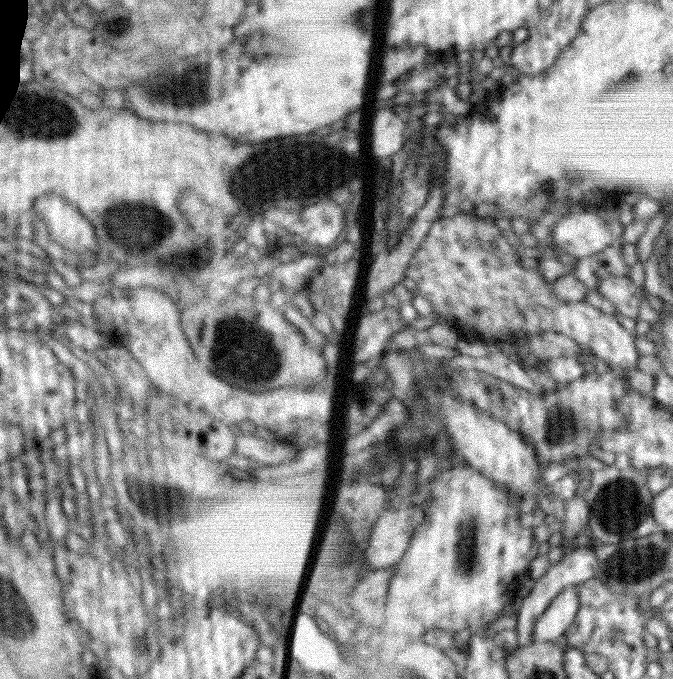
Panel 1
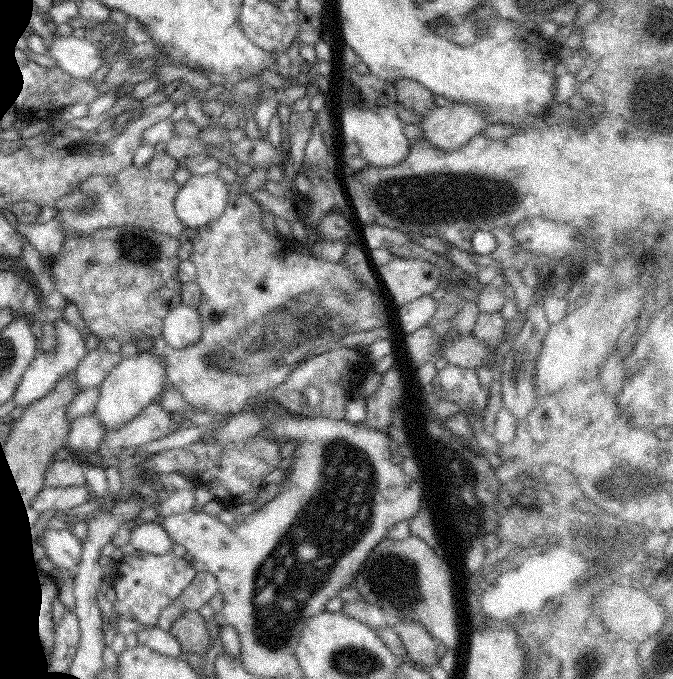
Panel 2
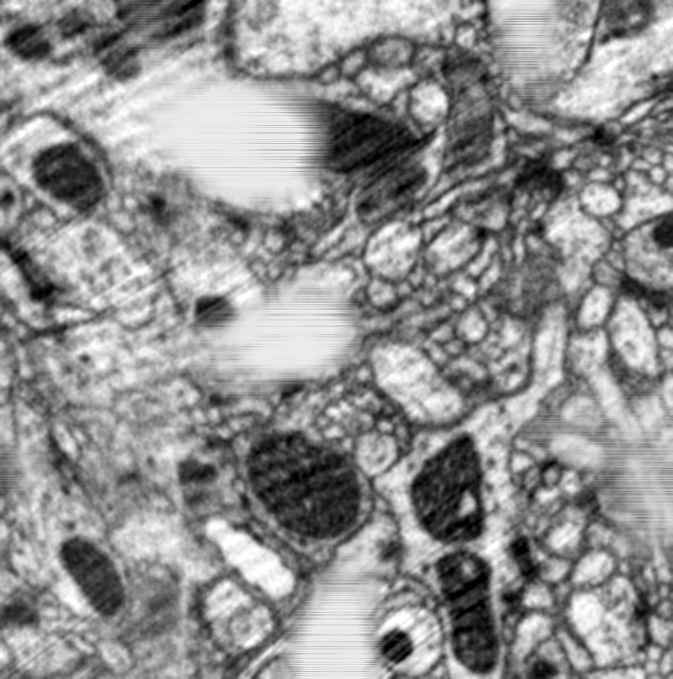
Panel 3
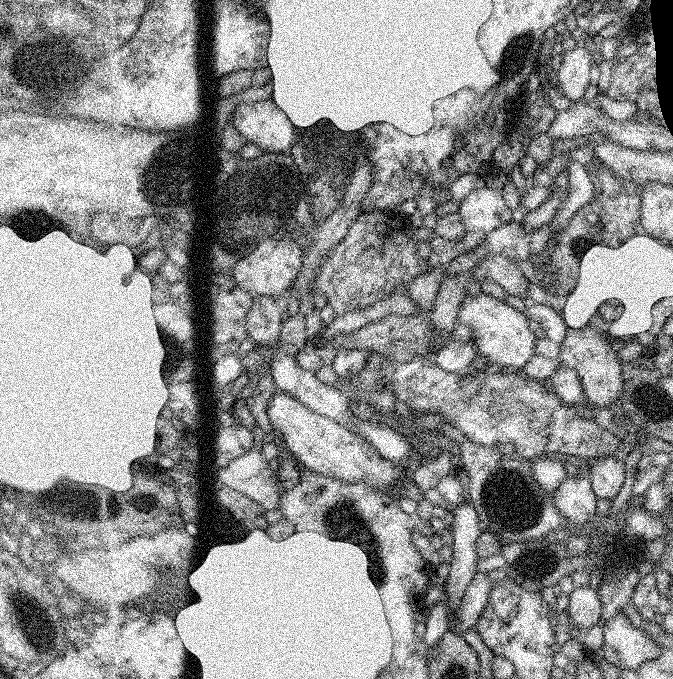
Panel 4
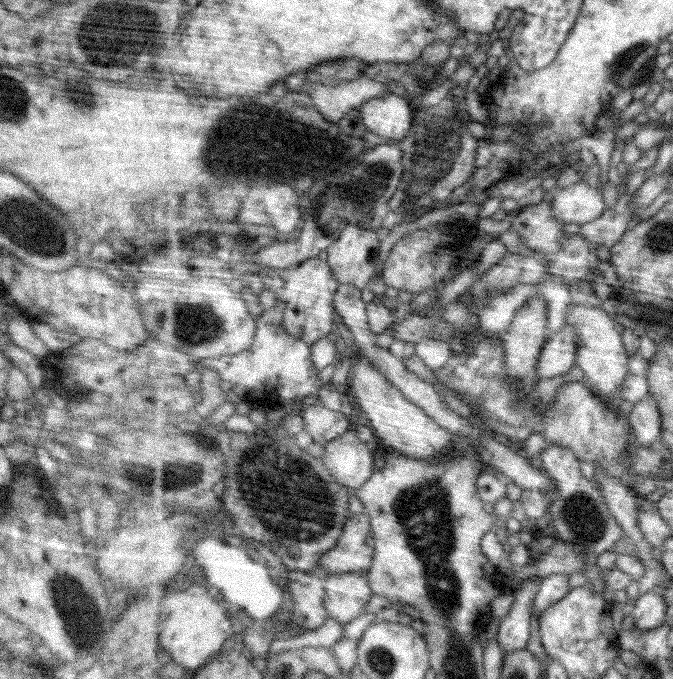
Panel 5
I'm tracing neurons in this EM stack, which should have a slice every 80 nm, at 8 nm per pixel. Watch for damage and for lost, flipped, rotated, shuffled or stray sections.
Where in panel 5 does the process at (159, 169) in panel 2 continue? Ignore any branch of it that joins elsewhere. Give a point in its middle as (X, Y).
(611, 229)

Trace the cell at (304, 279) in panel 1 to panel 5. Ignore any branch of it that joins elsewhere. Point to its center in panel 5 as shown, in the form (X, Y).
(352, 197)

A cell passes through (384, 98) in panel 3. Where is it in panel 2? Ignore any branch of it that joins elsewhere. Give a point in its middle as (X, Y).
(446, 129)

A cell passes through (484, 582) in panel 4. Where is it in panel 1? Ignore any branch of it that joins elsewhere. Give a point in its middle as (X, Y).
(555, 621)

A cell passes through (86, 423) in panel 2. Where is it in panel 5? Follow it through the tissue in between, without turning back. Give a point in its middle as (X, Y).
(646, 424)

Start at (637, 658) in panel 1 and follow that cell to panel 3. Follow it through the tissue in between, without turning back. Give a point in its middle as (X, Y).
(611, 624)

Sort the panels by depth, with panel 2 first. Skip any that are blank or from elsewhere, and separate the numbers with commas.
2, 3, 5, 4, 1

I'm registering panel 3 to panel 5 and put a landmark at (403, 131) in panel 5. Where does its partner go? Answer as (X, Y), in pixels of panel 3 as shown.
(440, 123)

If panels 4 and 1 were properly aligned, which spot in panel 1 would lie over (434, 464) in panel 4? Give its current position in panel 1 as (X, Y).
(563, 464)

